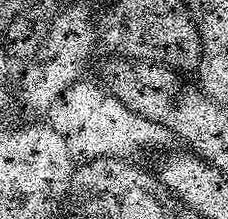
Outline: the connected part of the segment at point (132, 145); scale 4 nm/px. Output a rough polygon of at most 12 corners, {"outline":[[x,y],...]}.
{"outline":[[82,79],[47,114],[78,162],[171,141],[104,84]]}

